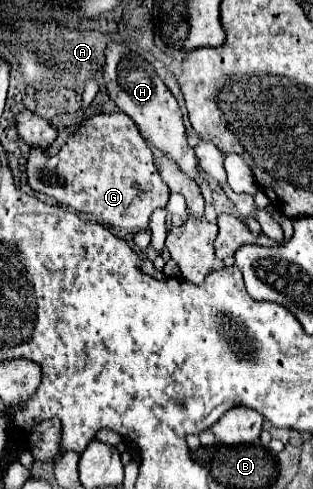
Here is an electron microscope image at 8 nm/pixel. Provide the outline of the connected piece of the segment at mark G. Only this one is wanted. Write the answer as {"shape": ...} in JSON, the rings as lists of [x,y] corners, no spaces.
{"shape":[[[125,113],[89,117],[85,125],[69,135],[57,155],[47,155],[47,149],[31,147],[25,173],[35,193],[53,197],[79,213],[101,219],[107,227],[125,229],[127,233],[147,229],[151,213],[169,201],[169,187],[157,173],[153,151]]]}

